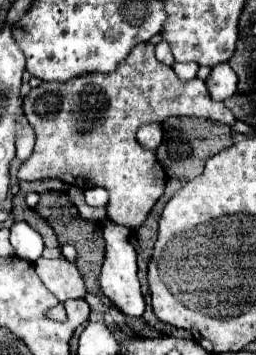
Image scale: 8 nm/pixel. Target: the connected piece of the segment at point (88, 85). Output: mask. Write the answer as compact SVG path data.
M139 43L127 59L109 75L105 73L87 73L69 81L53 81L53 83L41 83L37 89L31 89L31 93L23 99L23 111L35 129L37 143L29 159L19 167L17 177L23 181L37 181L37 179L61 179L69 185L77 185L81 189L89 187L105 187L109 191L109 205L107 205L107 217L119 225L125 225L127 229L135 231L143 225L149 211L157 203L157 199L163 195L167 175L163 167L157 163L155 153L147 151L137 143L137 129L145 123L157 123L165 121L167 117L205 117L211 121L233 125L235 117L233 113L223 105L209 97L207 85L201 79L181 81L171 67L159 63L155 59L155 49L149 43Z

